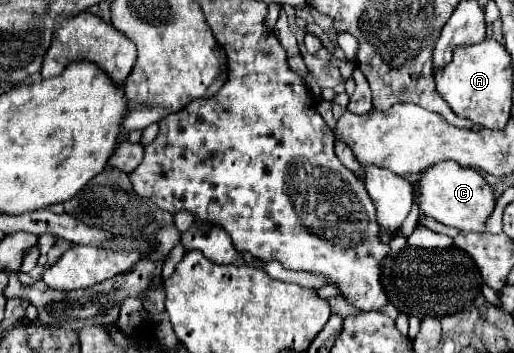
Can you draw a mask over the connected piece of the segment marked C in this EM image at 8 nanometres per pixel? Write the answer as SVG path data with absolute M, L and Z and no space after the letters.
M452 160L438 162L424 170L424 178L420 182L420 198L418 208L422 214L442 222L446 226L454 226L458 230L468 232L486 232L486 222L492 216L496 206L494 188L472 168L462 168Z

